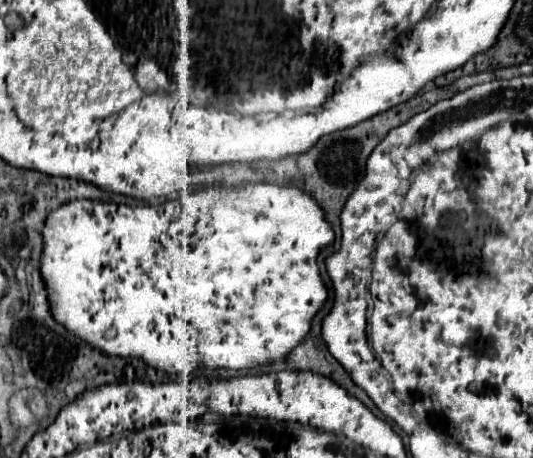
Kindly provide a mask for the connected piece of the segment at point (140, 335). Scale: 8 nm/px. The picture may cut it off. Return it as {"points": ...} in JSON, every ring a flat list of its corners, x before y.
{"points":[[214,184,206,186,202,188,202,191,198,192,195,190,189,191,182,189,182,191,178,193,178,197,174,199,157,199,160,204,156,206,152,205,152,199,150,199,150,201,138,200,138,205,114,205,114,203,96,203,96,201,72,201,72,203,66,203,66,205,62,205,62,207,50,211,50,215,48,215,48,219,46,219,46,227,42,229,42,233,44,233,44,243,46,243,44,255,42,255,42,275,44,275,46,285,48,285,48,291,50,291,50,301,52,301,54,317,56,317,66,329,70,329,76,337,80,337,80,339,86,341,88,345,98,347,98,349,104,351,106,355,116,355,116,357,128,357,128,355,130,355,130,357,140,357,140,359,144,359,144,361,146,361,148,365,152,365,152,367,166,369,168,373,180,373,180,375,184,375,170,375,175,376,175,379,168,381,176,381,178,377,186,377,186,375,187,377,193,377,194,372,192,371,194,371,198,365,204,365,204,367,210,367,210,369,222,369,222,367,226,367,226,369,246,369,246,367,254,367,254,365,264,365,264,363,272,363,272,361,282,361,282,359,302,341,302,337,310,331,310,319,312,319,314,313,324,305,324,301,326,301,326,297,328,297,328,291,326,291,326,287,324,287,324,283,322,283,322,279,320,279,320,273,318,273,316,257,318,257,318,251,320,251,322,247,330,245,330,243,334,241,334,231,331,224,326,221,324,211,318,207,318,203,316,203,308,193,302,193,302,191,290,189,290,187,278,187,278,185,248,185,248,187,244,187,244,189,228,191,228,188,223,185]]}

